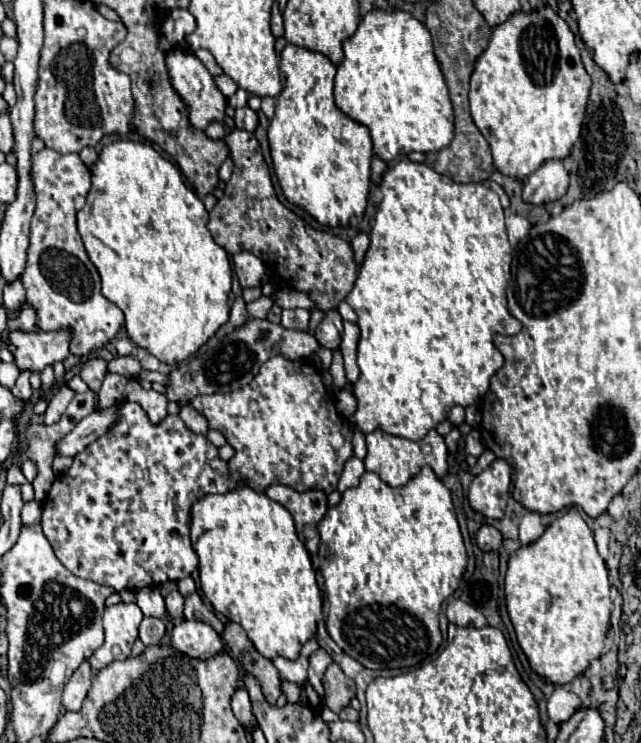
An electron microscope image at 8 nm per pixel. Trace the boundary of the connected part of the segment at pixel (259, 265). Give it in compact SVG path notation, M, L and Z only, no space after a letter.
M241 251L241 253L233 255L233 265L235 265L235 273L237 273L237 279L243 289L261 285L261 277L265 275L265 265L253 253Z

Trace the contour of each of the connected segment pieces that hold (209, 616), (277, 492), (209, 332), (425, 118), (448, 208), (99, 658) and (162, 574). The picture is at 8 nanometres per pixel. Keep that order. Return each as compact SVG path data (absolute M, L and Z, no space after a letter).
M199 593L185 595L185 619L203 621L203 623L211 625L217 633L223 631L223 623L215 617L215 613L211 609L207 609L207 605L203 603L203 599L201 599Z
M273 483L265 489L265 495L277 503L281 503L295 521L297 535L309 553L317 553L319 547L319 533L317 523L327 513L327 495L321 489L307 489L295 491L287 485Z
M115 141L103 147L93 165L93 185L87 203L77 213L79 235L101 275L103 295L125 315L127 337L167 365L187 361L229 321L227 297L233 269L225 249L213 241L207 221L209 213L203 201L185 185L179 169L151 145Z
M371 11L367 13L357 31L343 43L345 57L335 75L335 105L371 133L373 151L385 163L411 151L439 151L453 139L453 107L449 101L447 85L443 81L439 63L433 55L431 35L423 23L405 11Z
M403 159L395 163L393 169L383 173L381 179L381 193L383 201L377 209L375 223L371 227L371 245L365 253L363 263L359 265L359 277L355 281L353 291L347 295L347 303L357 313L357 325L361 329L361 337L357 343L357 363L359 363L359 379L355 383L355 397L357 397L357 411L353 413L353 423L363 433L371 433L375 429L381 429L389 435L421 441L429 429L437 427L443 419L447 419L447 413L453 405L475 405L487 393L493 373L501 369L503 355L493 345L493 335L517 335L521 331L521 323L511 317L507 311L507 281L511 279L510 266L512 262L512 247L507 241L505 233L505 213L499 203L499 197L493 189L489 189L485 183L455 183L453 179L439 175L435 169L427 167L425 163L413 163L409 159Z
M117 603L105 609L103 613L105 643L89 657L93 673L101 671L115 659L127 659L131 655L131 647L137 639L141 619L143 613L135 603Z
M123 403L117 417L119 419L105 435L79 453L79 467L71 467L53 481L43 503L43 533L57 559L73 575L115 591L135 591L189 577L199 563L189 537L191 507L209 493L229 491L229 465L219 457L219 449L205 435L197 435L195 443L195 433L179 415L167 415L155 425L139 403Z

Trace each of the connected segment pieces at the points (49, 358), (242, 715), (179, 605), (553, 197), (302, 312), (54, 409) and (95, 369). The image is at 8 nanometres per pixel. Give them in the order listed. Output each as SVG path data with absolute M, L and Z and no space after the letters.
M69 329L49 331L49 333L21 333L11 331L9 341L17 347L15 361L19 369L43 369L55 361L63 361L69 355Z
M237 689L233 699L231 699L231 705L233 705L233 713L235 717L239 719L241 725L245 727L251 727L255 723L255 717L251 713L251 701L249 701L249 695L245 689Z
M173 591L165 597L165 607L171 617L181 617L183 615L183 595L179 591Z
M545 161L531 177L523 181L523 201L533 205L545 205L559 201L567 193L569 173L563 161Z
M283 309L281 325L285 329L305 329L305 331L309 331L309 317L311 317L311 313L307 309Z
M63 385L53 397L51 397L51 401L49 401L49 407L47 407L47 411L45 411L45 423L47 425L51 425L51 423L55 423L55 421L59 421L59 417L63 415L63 411L67 409L67 405L71 403L71 399L75 397L75 393L67 387L67 385Z
M101 357L89 359L79 369L79 375L89 385L89 389L97 393L99 387L101 387L101 383L103 383L103 379L105 379L105 375L107 375L107 361L101 359Z

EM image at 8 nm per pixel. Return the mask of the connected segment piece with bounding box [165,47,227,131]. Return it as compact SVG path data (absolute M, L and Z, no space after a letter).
M175 47L167 53L167 71L169 71L169 77L171 77L171 85L173 89L181 95L181 99L187 103L191 115L191 123L197 127L197 129L205 129L213 119L217 121L223 121L225 117L225 97L223 93L219 91L219 87L215 85L211 73L205 69L205 65L193 55L189 53L187 49L181 49L181 47Z

